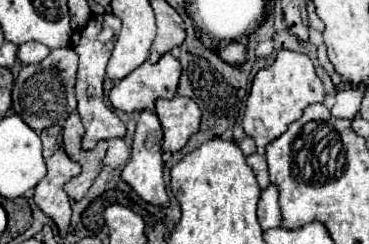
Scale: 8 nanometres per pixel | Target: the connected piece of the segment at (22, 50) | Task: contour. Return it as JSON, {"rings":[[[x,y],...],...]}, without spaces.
{"rings":[[[28,41],[24,45],[18,47],[18,59],[22,65],[30,65],[30,63],[40,63],[42,59],[46,59],[50,55],[50,49],[38,41]]]}

